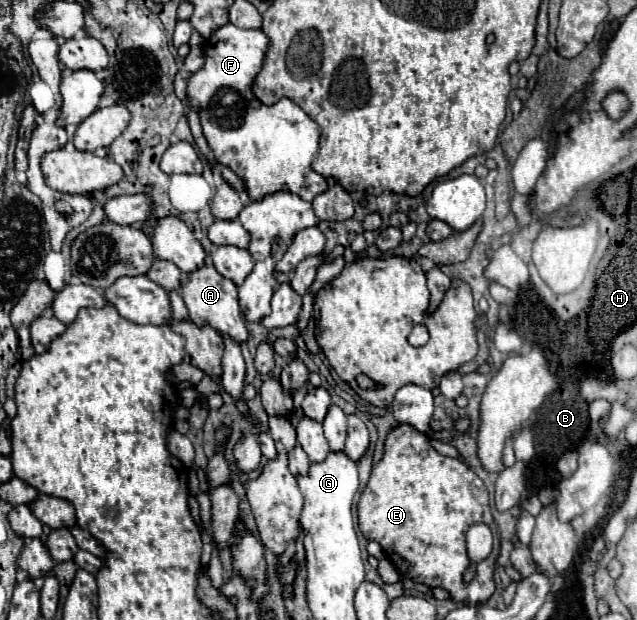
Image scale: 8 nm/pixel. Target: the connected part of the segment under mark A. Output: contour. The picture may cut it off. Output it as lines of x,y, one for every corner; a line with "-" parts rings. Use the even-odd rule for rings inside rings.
202,265
196,271
190,271
186,279
182,279
182,297
194,323
208,323
218,333
230,335
236,343
248,339
246,323
238,307
238,287
230,279
222,277
212,265

